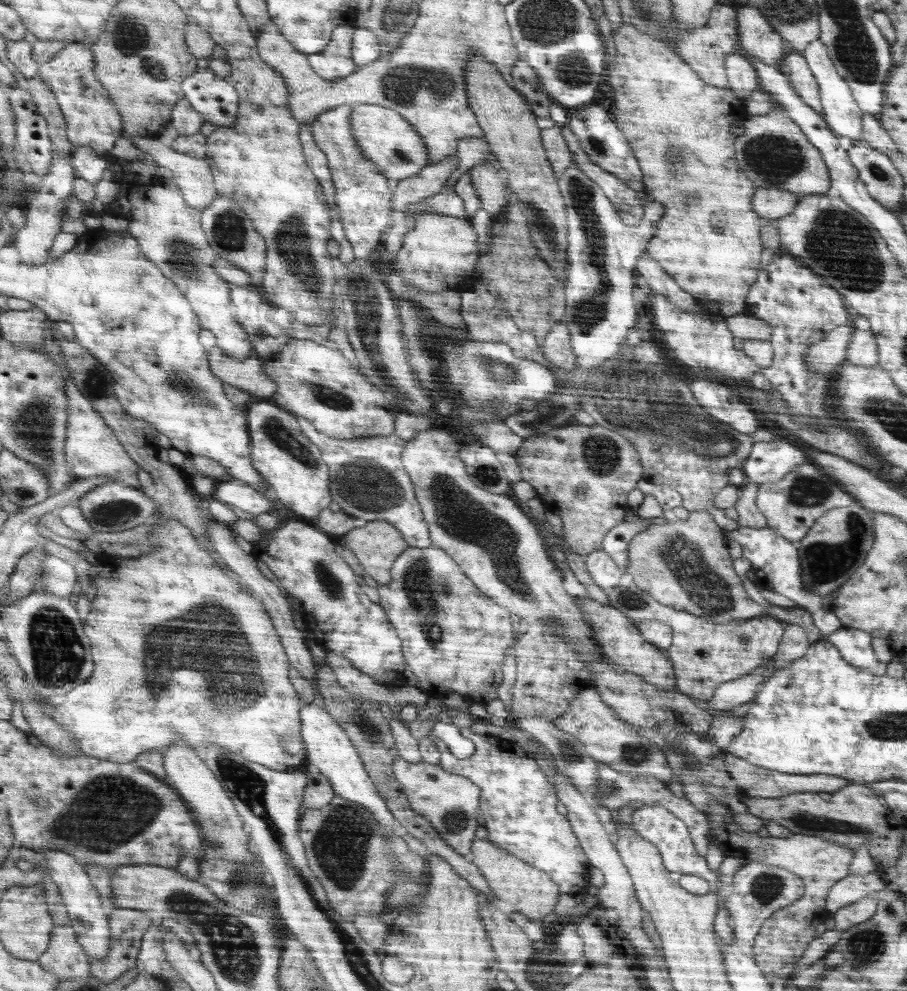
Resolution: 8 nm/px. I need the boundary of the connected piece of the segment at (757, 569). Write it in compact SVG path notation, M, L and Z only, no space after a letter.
M740 527L729 531L728 536L742 547L742 556L752 563L751 566L756 574L759 587L783 594L794 602L796 607L798 606L810 612L814 620L820 623L818 630L824 638L842 627L841 621L833 612L823 611L822 599L817 594L803 588L799 552L793 543L786 540L776 529L772 527L762 529Z

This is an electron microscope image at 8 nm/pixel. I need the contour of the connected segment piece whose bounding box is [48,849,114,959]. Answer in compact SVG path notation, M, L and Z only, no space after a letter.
M65 850L48 851L48 869L56 884L61 888L64 902L67 904L71 924L78 934L78 942L92 959L106 958L112 951L111 910L104 902L104 895L96 888L91 875L78 862L76 855Z

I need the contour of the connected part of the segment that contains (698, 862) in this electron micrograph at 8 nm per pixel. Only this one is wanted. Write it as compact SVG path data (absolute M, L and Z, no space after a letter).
M650 806L637 809L632 814L632 824L630 828L634 828L640 838L644 838L646 842L654 844L659 850L659 853L663 857L664 867L669 872L676 871L680 874L694 874L698 878L704 878L711 885L711 888L717 888L718 882L718 871L710 870L705 857L701 857L697 853L694 844L688 834L688 830L684 825L684 821L680 820L671 814L666 808L660 806Z

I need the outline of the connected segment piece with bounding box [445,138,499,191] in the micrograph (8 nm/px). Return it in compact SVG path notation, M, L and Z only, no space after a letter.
M463 138L459 141L459 165L452 176L446 181L446 189L454 191L454 185L461 177L461 174L467 172L475 164L492 163L499 170L496 157L490 152L489 144L484 138Z

